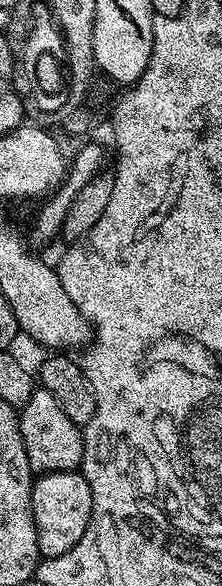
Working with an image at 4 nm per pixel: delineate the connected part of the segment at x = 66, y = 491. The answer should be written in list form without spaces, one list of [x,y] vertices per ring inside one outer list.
[[[79,470],[41,474],[32,484],[32,516],[43,558],[57,559],[73,549],[92,520],[92,494],[83,474]]]

